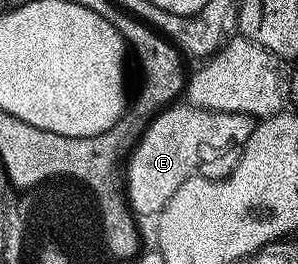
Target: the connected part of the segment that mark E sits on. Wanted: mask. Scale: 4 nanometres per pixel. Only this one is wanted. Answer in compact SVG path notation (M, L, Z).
M172 104L152 119L140 142L126 163L126 189L132 213L159 215L166 208L170 196L182 188L188 178L197 173L204 149L213 146L216 150L228 150L231 146L243 147L254 132L257 119L242 112L207 110L191 104Z

